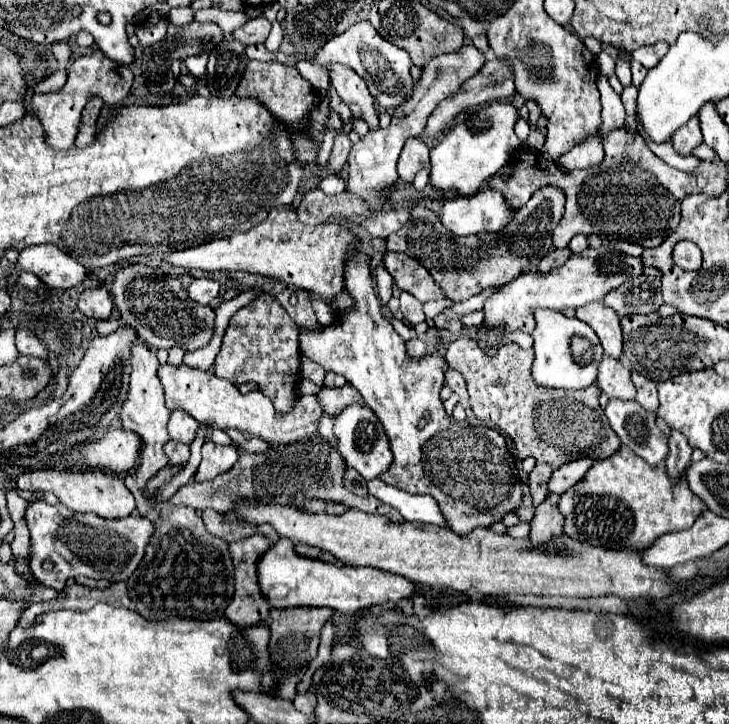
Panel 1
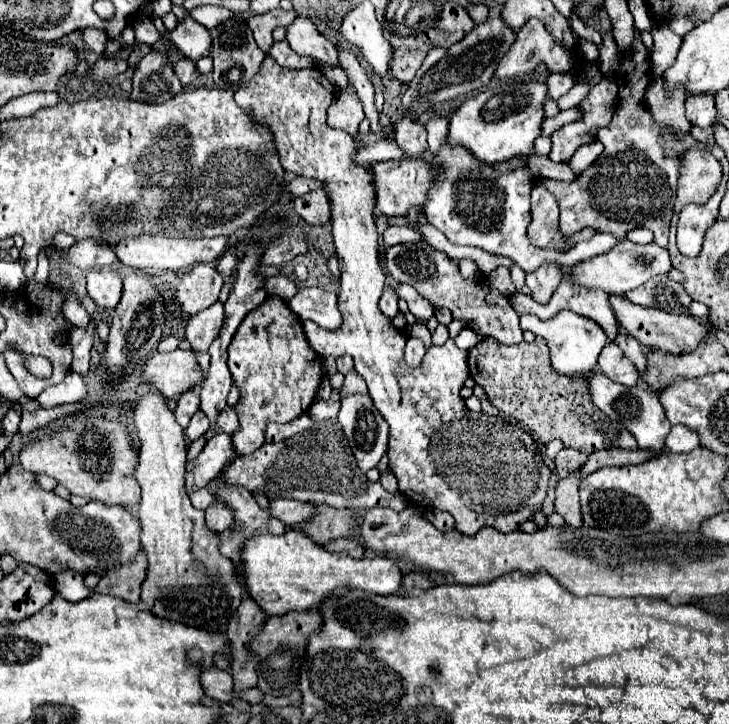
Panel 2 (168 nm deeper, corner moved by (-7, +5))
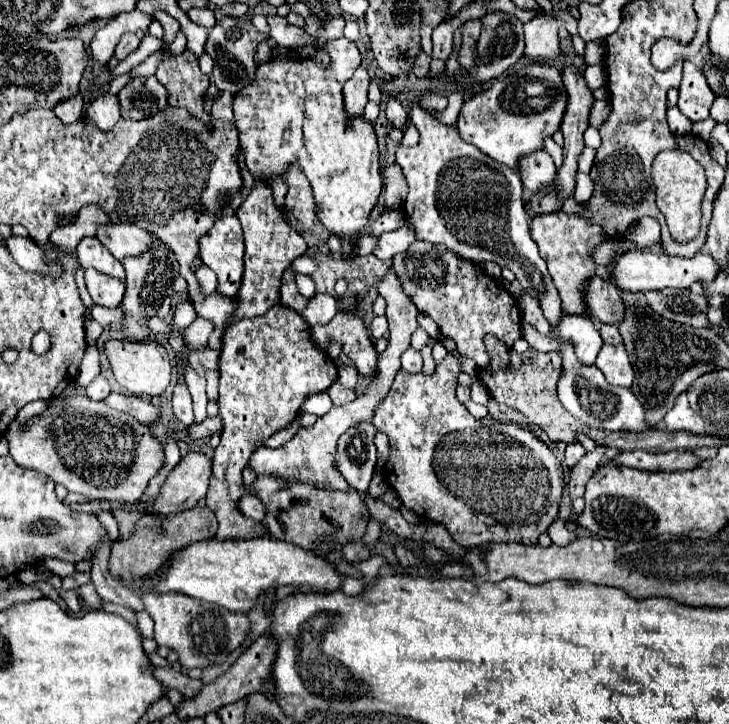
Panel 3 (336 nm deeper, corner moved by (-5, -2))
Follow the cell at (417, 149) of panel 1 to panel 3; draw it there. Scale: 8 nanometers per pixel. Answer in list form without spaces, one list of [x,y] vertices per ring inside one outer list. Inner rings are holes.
[[[389,99],[385,113],[387,113],[387,119],[389,119],[389,123],[391,123],[393,127],[397,127],[397,129],[401,129],[401,131],[405,131],[405,129],[407,129],[407,125],[409,125],[409,121],[411,121],[411,119],[409,119],[407,111],[403,109],[403,105],[401,105],[399,101]]]

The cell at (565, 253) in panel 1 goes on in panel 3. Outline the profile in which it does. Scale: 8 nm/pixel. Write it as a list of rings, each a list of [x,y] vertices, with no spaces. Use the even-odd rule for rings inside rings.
[[[525,293],[525,295],[521,297],[521,301],[519,301],[519,309],[521,309],[521,313],[523,313],[523,321],[531,323],[541,335],[549,335],[551,323],[545,319],[543,309],[541,309],[541,303],[539,303],[535,297],[531,297],[529,293]]]

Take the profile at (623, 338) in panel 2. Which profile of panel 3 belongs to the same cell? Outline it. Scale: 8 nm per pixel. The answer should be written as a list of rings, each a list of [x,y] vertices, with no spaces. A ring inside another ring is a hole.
[[[601,325],[601,327],[603,327],[603,329],[601,329],[601,335],[603,335],[603,341],[605,341],[605,343],[609,343],[609,345],[615,345],[615,343],[621,345],[621,343],[623,343],[617,327],[613,327],[613,325]]]

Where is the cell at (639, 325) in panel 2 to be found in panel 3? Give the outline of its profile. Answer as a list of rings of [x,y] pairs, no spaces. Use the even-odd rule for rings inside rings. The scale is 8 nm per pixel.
[[[599,275],[589,281],[587,307],[597,321],[607,325],[619,325],[625,319],[625,303],[621,299],[621,291],[617,291],[617,287],[609,287],[609,283],[605,283],[605,279]]]

